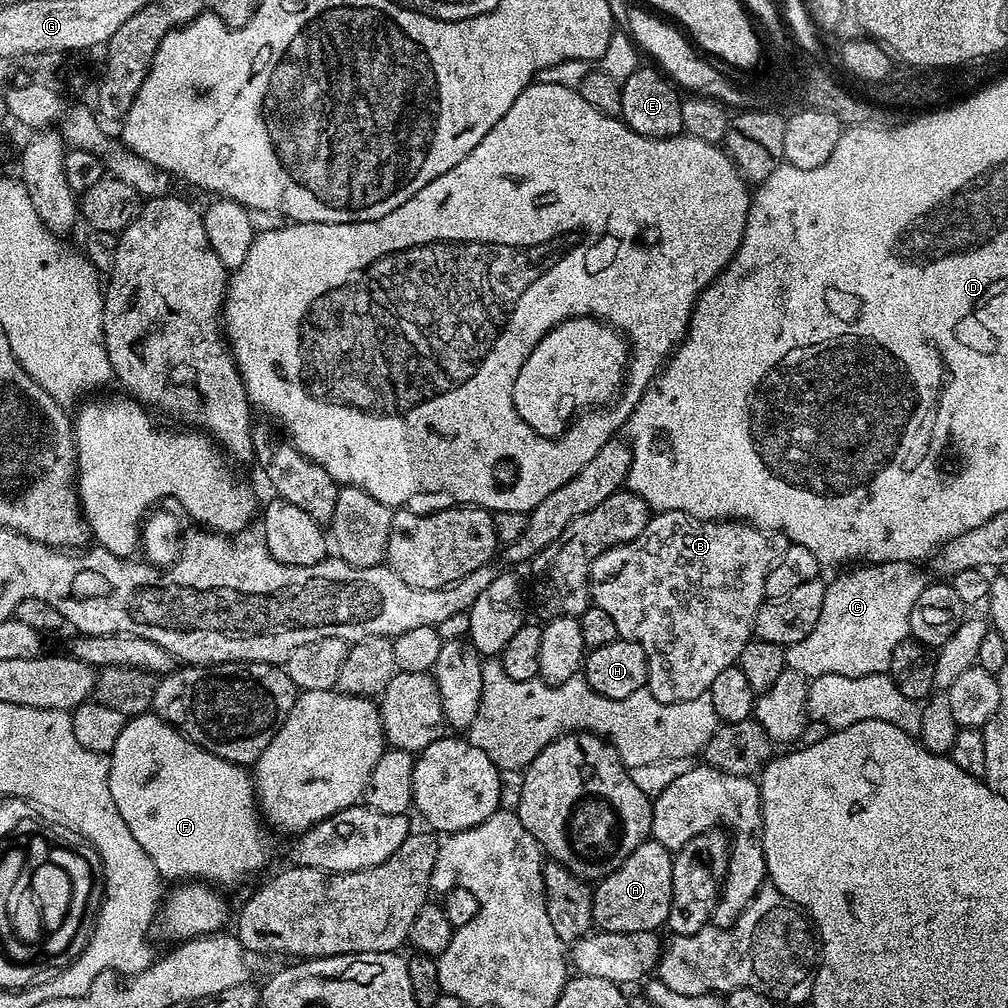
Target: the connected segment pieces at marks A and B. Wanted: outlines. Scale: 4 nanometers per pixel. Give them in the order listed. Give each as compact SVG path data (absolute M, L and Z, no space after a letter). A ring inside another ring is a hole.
M651 838L642 842L620 866L595 885L592 894L592 918L597 929L605 932L653 931L667 921L672 908L672 867L674 856L666 846Z
M656 512L649 519L646 530L642 530L642 534L638 534L636 540L606 550L592 564L590 600L595 607L606 610L606 614L614 618L614 626L618 626L619 639L633 640L635 644L642 646L648 659L647 691L651 692L654 698L658 698L658 702L681 704L690 698L705 695L708 687L714 682L714 678L718 678L722 670L733 667L739 661L742 650L748 645L749 640L753 639L752 627L756 611L766 600L764 595L766 574L770 574L776 560L782 558L782 554L786 554L789 543L788 537L783 532L771 532L769 528L755 528L753 524L738 520L699 520L691 516L689 512Z

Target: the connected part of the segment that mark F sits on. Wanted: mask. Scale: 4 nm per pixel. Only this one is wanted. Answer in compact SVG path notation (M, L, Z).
M145 714L131 717L122 734L118 734L108 762L108 785L122 822L130 826L130 834L146 850L165 881L236 884L247 872L258 871L268 860L268 844L260 829L261 817L255 811L244 812L244 799L254 788L244 772L241 765L210 754L159 716Z

